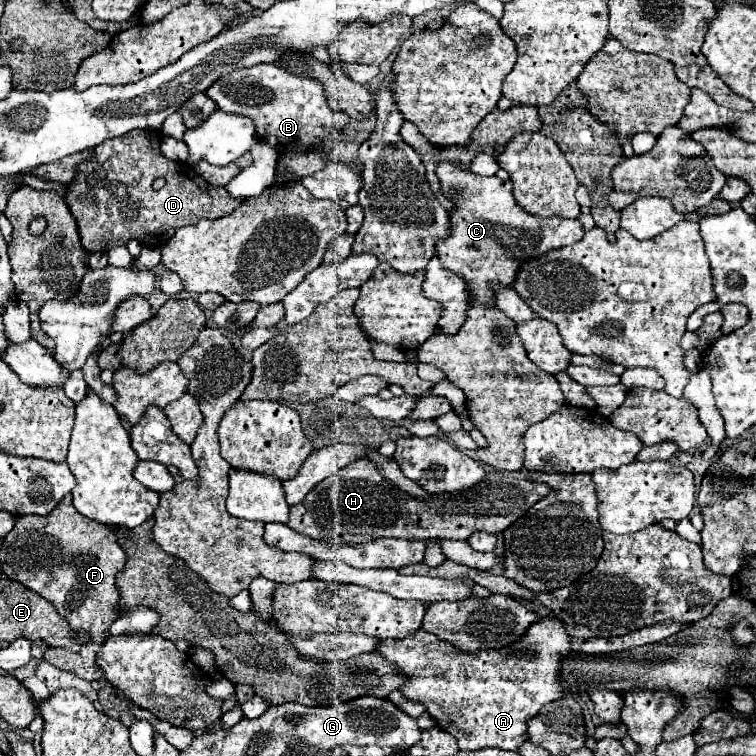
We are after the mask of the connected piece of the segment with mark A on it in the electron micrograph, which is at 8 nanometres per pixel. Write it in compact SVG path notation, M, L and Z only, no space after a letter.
M545 616L533 622L517 642L501 650L467 654L419 628L403 640L381 640L375 652L405 676L399 692L407 700L423 704L437 726L457 738L459 750L485 746L519 750L529 740L529 718L537 716L545 704L561 698L567 690L561 684L561 662L571 652L571 636L559 618Z

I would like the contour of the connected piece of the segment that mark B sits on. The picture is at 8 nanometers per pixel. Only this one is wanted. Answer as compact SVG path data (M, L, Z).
M257 64L253 68L241 68L227 76L221 76L207 96L219 106L219 110L239 116L249 116L257 126L259 140L271 144L279 156L283 154L307 154L319 146L329 146L331 130L343 134L349 114L329 108L325 86L315 78L295 76L279 64Z

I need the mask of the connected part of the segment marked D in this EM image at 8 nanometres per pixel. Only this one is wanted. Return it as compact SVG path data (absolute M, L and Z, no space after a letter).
M131 130L125 136L105 140L95 146L95 156L91 162L85 162L77 168L77 176L67 186L67 206L77 220L77 228L81 234L81 244L89 252L107 252L115 246L123 246L129 240L139 240L143 246L161 248L177 228L197 224L203 218L217 220L221 216L231 214L241 200L229 196L229 192L221 186L211 186L203 178L199 178L189 164L173 162L163 158L159 150L159 132L155 130Z

